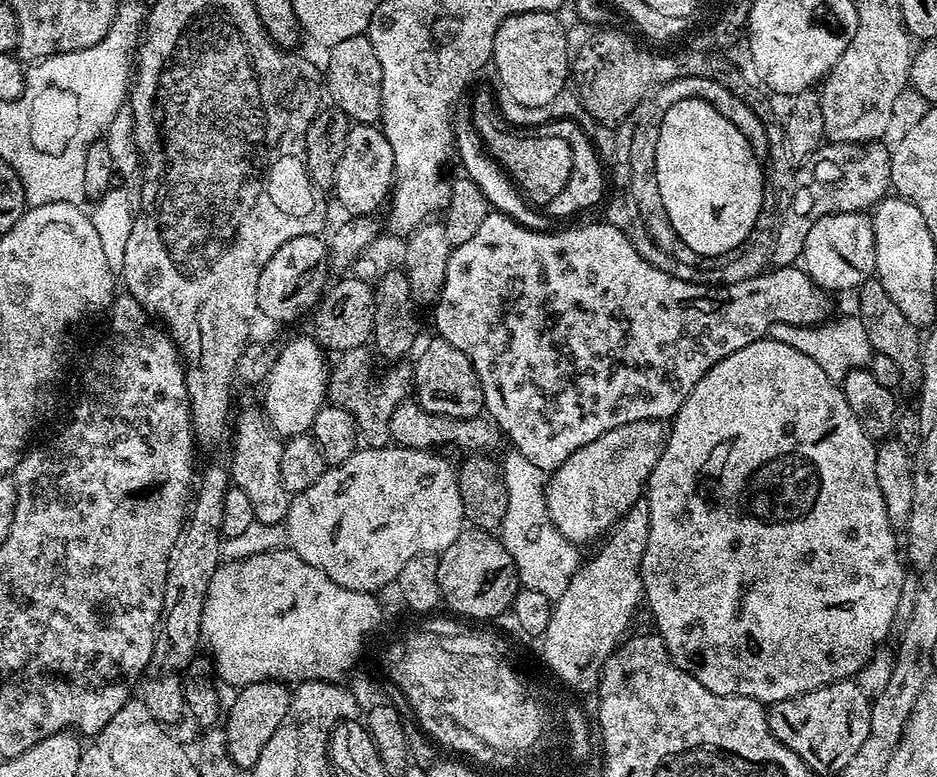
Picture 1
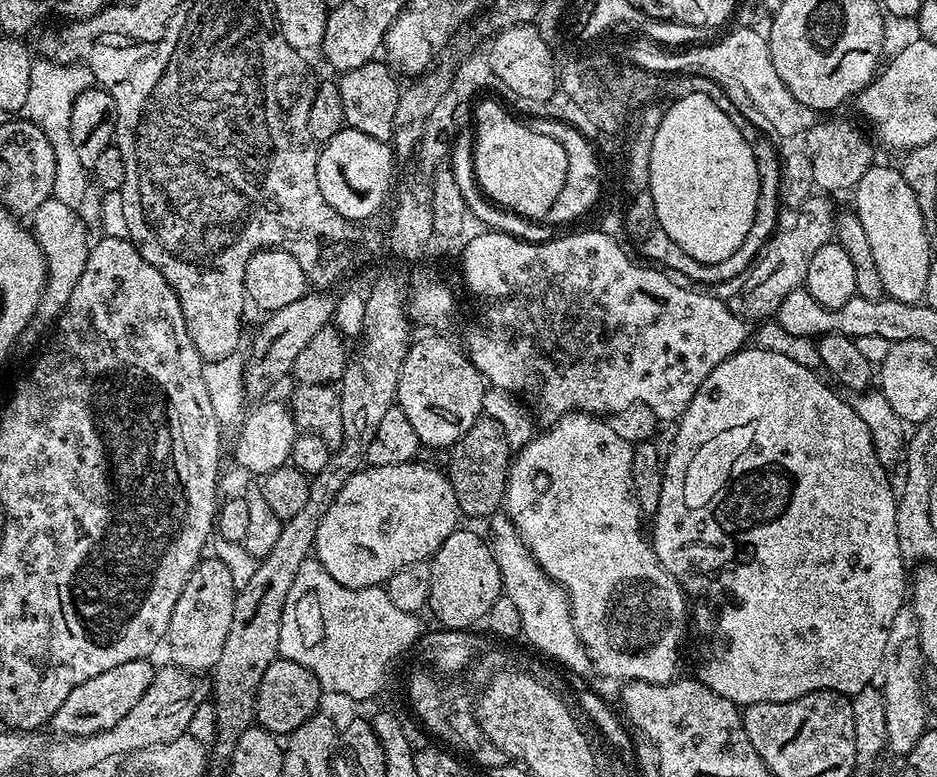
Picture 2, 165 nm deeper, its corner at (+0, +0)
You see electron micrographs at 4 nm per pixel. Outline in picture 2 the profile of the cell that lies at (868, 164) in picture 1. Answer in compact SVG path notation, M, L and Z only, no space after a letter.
M824 194L809 196L795 213L796 221L789 228L781 227L770 237L764 251L747 271L749 278L746 286L736 297L727 301L728 308L735 316L743 316L749 322L763 321L775 313L776 307L782 302L782 298L786 298L786 294L807 281L810 258L814 258L814 254L818 254L822 246L830 243L836 230L837 213L832 212L832 204L827 199L831 200Z

